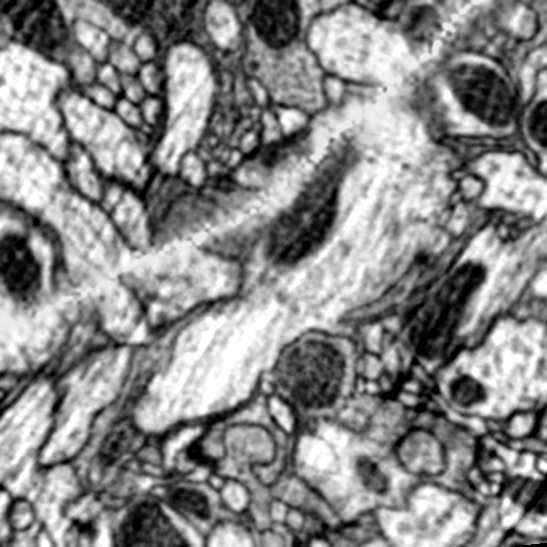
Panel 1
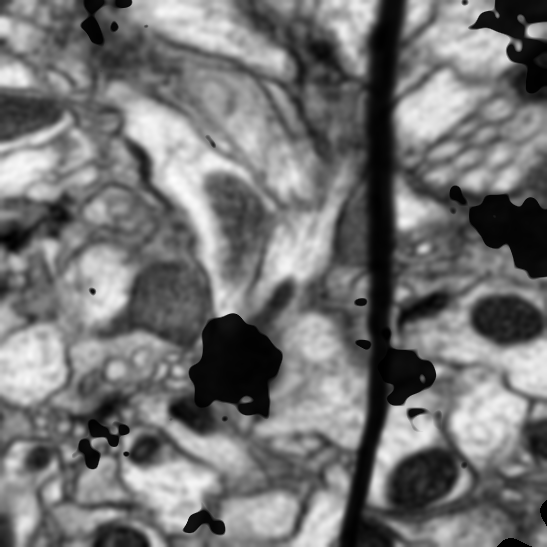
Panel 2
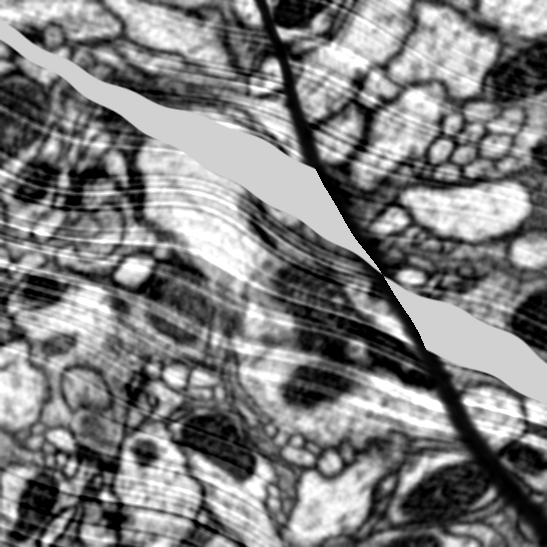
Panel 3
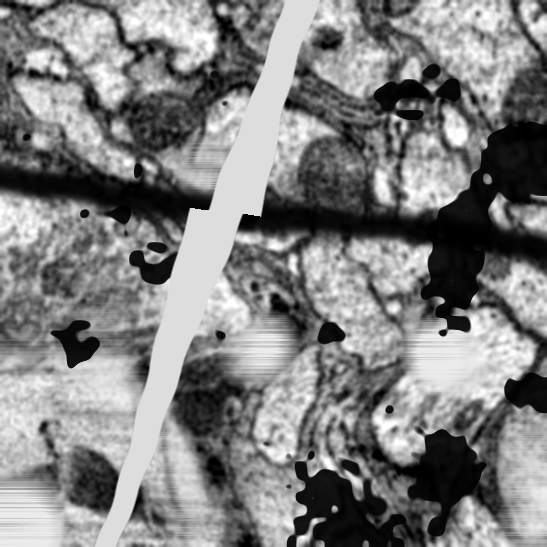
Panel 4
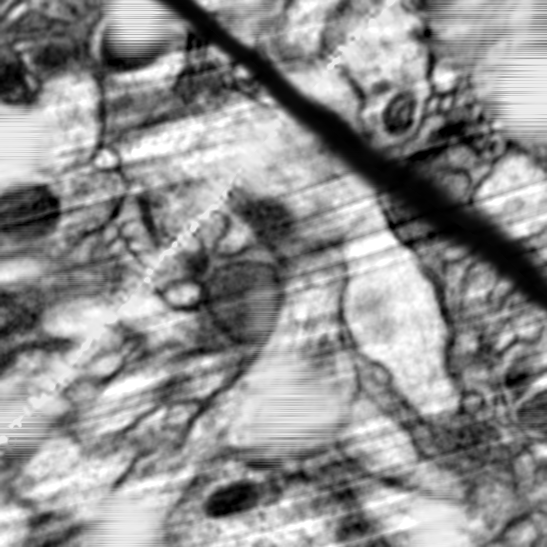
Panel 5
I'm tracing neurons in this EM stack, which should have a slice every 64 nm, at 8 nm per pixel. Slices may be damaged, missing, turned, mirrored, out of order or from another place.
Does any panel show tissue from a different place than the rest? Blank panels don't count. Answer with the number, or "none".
4

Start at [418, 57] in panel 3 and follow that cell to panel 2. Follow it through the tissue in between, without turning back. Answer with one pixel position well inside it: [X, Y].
[480, 33]

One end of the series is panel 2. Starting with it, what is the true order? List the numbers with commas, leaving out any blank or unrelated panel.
2, 5, 1, 3

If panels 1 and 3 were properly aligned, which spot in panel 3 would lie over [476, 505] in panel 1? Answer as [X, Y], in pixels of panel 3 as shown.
[33, 434]

